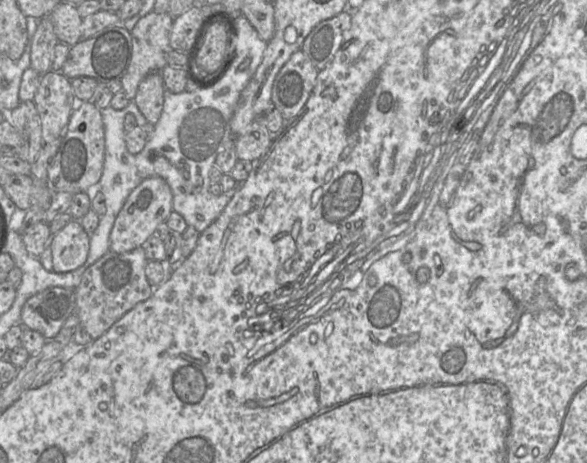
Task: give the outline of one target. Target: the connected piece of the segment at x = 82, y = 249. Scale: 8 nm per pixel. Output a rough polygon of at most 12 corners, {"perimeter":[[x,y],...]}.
{"perimeter":[[72,219],[50,237],[53,271],[87,260],[90,235]]}

